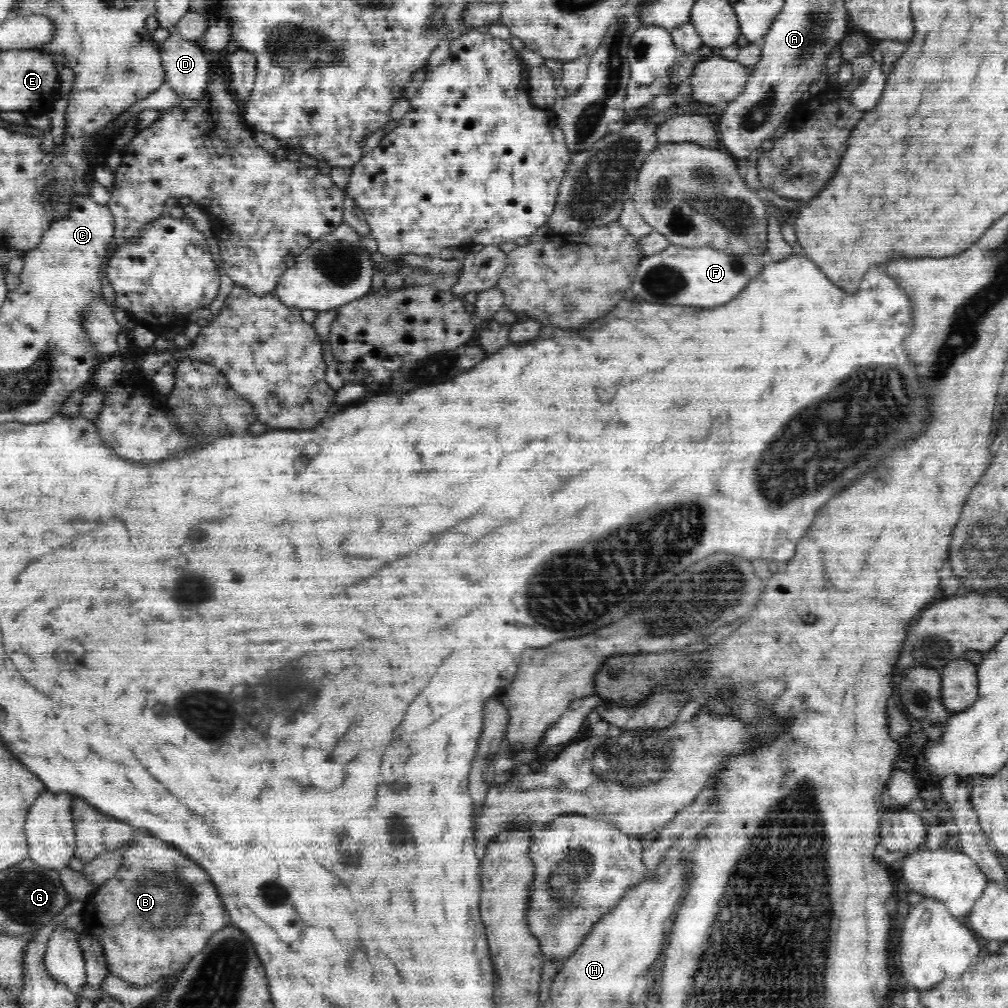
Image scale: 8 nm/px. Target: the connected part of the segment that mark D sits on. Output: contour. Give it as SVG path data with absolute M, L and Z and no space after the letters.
M171 34L161 45L165 80L181 98L200 98L208 86L210 58L200 41L190 42Z

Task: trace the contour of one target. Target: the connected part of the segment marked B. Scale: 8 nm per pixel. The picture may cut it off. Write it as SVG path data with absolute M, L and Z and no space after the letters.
M134 829L130 846L123 852L122 865L112 878L92 892L81 914L85 932L94 934L106 956L107 972L130 984L146 986L160 978L170 978L171 984L188 966L194 954L204 950L204 944L220 926L224 926L224 908L208 874L188 860L178 848L168 846L146 829Z

